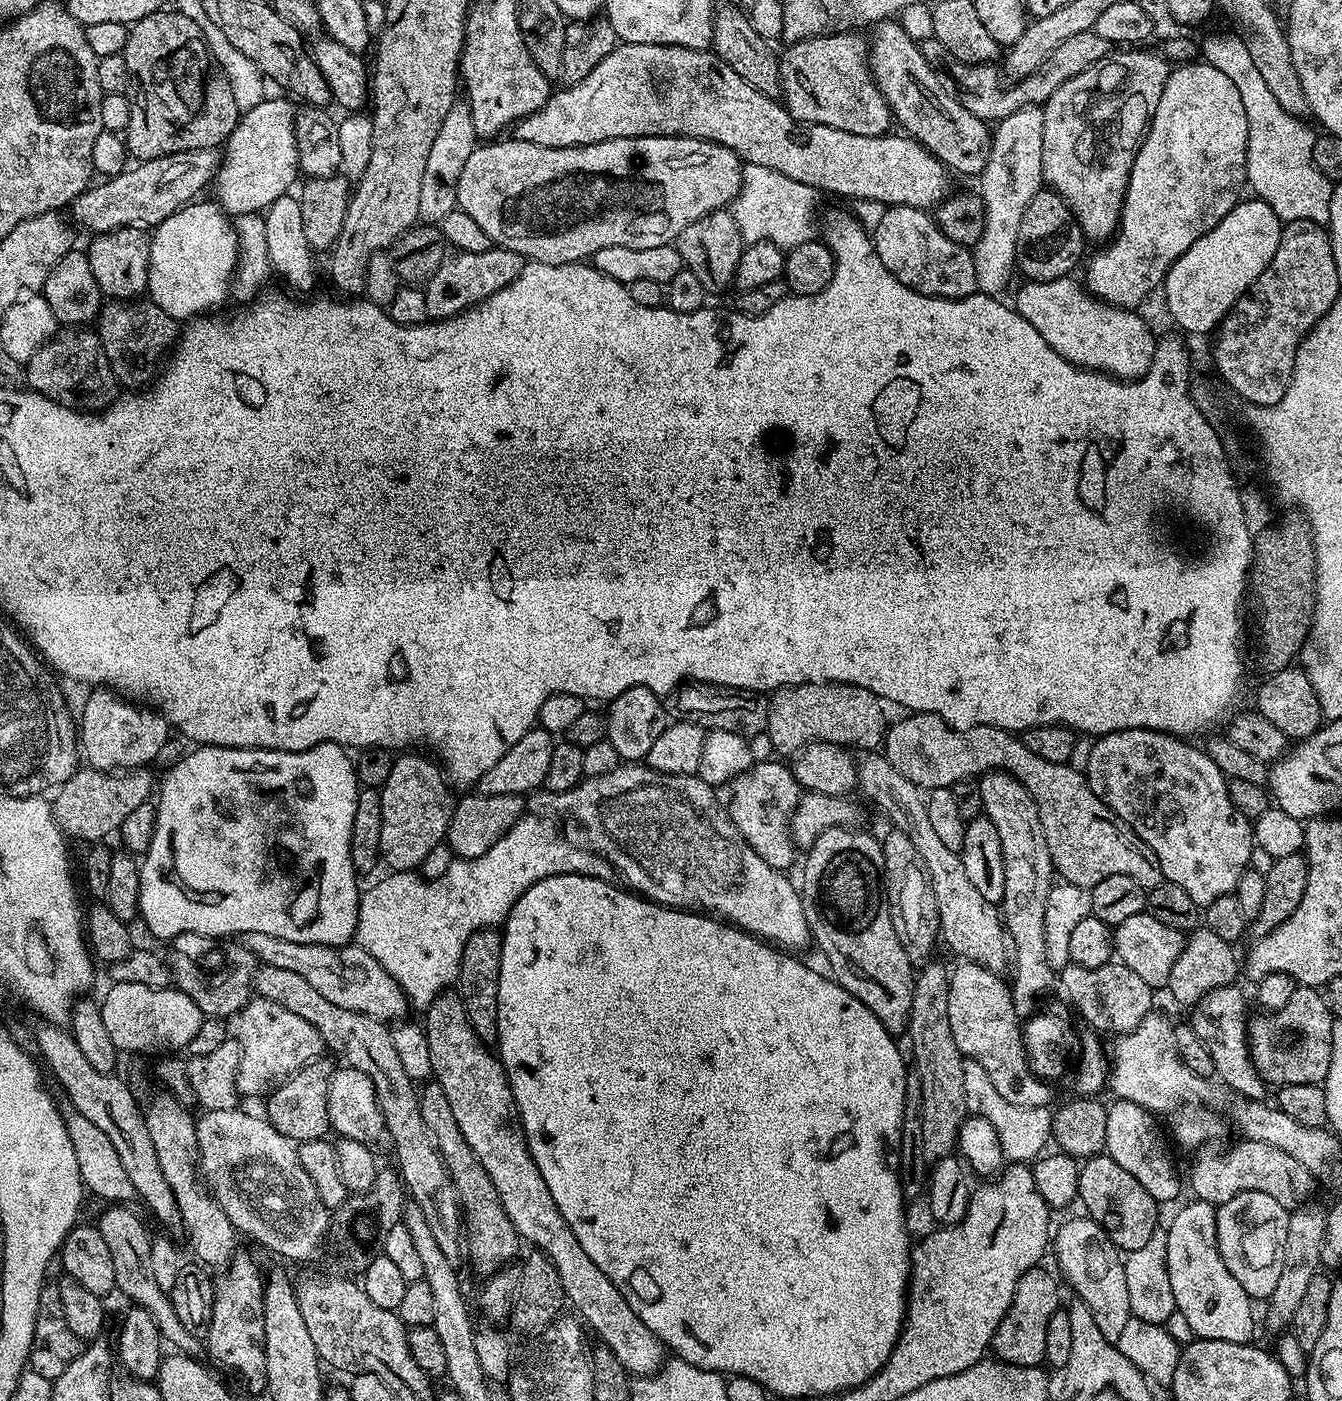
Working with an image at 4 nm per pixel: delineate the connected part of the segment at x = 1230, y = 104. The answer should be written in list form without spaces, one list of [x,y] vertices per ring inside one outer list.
[[[1189,62],[1173,67],[1168,73],[1168,81],[1162,90],[1162,98],[1158,98],[1158,106],[1154,110],[1151,121],[1148,125],[1148,131],[1144,133],[1144,140],[1140,144],[1138,154],[1134,158],[1134,166],[1130,170],[1130,182],[1124,195],[1124,205],[1120,215],[1120,226],[1116,229],[1114,235],[1100,248],[1092,257],[1089,255],[1088,269],[1084,272],[1083,283],[1087,291],[1091,292],[1098,300],[1106,304],[1114,304],[1118,308],[1135,309],[1136,304],[1140,304],[1152,291],[1159,289],[1164,282],[1164,275],[1170,270],[1170,266],[1179,256],[1186,254],[1202,234],[1206,234],[1213,226],[1219,222],[1230,209],[1238,202],[1241,195],[1240,187],[1245,187],[1247,174],[1247,116],[1246,109],[1242,106],[1241,95],[1238,94],[1237,87],[1229,78],[1222,74],[1221,70],[1205,62]]]

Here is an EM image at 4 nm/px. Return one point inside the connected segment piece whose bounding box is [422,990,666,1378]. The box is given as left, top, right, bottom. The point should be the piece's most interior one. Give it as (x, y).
(473, 1078)

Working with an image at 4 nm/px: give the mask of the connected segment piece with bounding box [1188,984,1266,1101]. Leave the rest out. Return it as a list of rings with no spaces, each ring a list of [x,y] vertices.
[[[1236,984],[1220,987],[1193,1008],[1188,1018],[1188,1023],[1194,1030],[1194,1034],[1201,1040],[1202,1046],[1210,1053],[1214,1061],[1215,1077],[1219,1083],[1235,1095],[1244,1096],[1248,1100],[1261,1101],[1266,1085],[1253,1066],[1250,1058],[1247,1037],[1246,998]]]

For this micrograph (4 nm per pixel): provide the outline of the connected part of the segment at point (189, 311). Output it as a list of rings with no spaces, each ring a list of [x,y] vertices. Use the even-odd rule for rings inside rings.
[[[200,203],[179,208],[170,218],[155,225],[150,236],[150,292],[159,298],[160,307],[171,312],[172,319],[177,322],[211,313],[224,299],[229,299],[232,272],[238,258],[238,238],[233,221],[221,210],[219,203]]]

